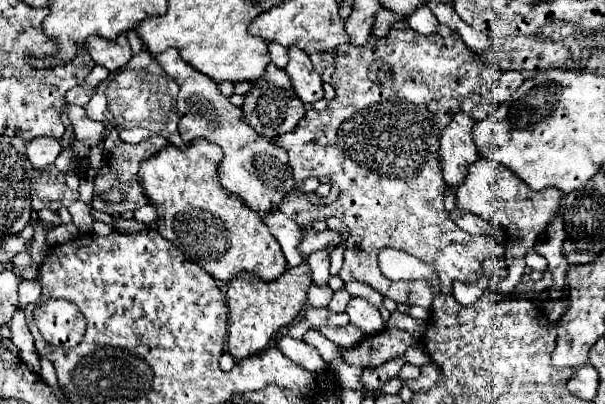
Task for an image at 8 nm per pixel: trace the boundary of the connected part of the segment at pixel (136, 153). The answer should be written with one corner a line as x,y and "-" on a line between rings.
109,132
109,136
107,136
107,140
103,142
103,148
105,148
105,152
103,152
103,166
101,166
101,170
99,170
99,174
97,174
97,178
95,178
95,194
101,194
101,192
107,192
109,188
119,188
121,192
123,192
123,200
119,202
119,204
113,204
113,206
109,206
109,204
105,204
103,200
101,200
101,196
97,196
95,200
95,208
99,208
99,210
103,210
103,212
109,212
109,214
123,214
123,212
127,212
127,210
137,210
137,208
141,208
141,206
145,206
147,202
149,202
149,198
145,196
145,192
143,192
143,188
141,188
141,182
139,182
139,178
137,178
137,170
139,170
139,164
143,162
143,160
147,160
147,158
151,158
153,154
157,154
163,146
167,144
167,140
163,138
163,136
151,136
151,138
147,138
147,140
143,140
141,144
125,144
125,142
121,142
119,140
119,136
117,136
117,132

